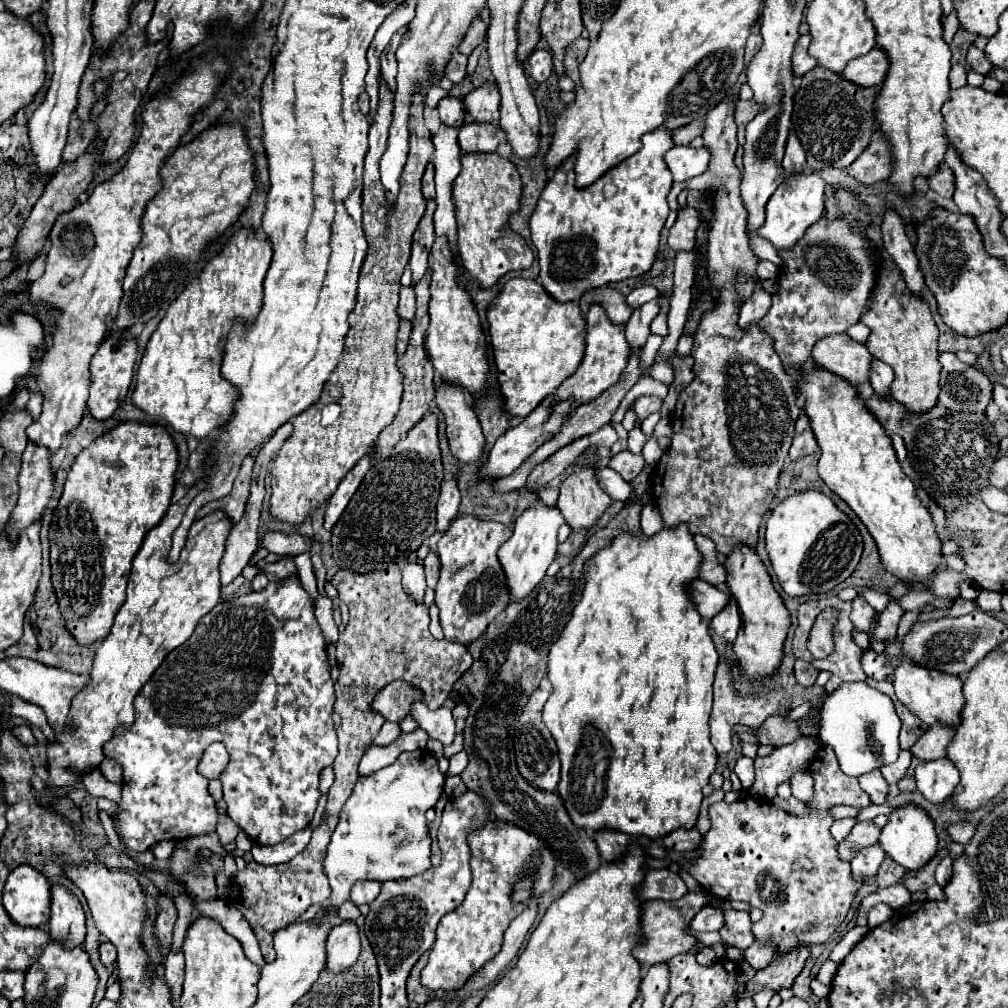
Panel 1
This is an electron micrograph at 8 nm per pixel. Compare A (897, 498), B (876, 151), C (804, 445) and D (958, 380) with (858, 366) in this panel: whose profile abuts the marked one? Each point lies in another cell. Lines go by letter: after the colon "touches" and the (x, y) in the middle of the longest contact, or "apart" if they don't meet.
A: touches (833, 374)
B: apart
C: apart
D: apart

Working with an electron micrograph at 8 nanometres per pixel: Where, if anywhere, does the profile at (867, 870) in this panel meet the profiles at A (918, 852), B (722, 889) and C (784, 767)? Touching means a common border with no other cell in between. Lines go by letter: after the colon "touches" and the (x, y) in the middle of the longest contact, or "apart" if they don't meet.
A: touches (882, 847)
B: touches (853, 873)
C: apart

